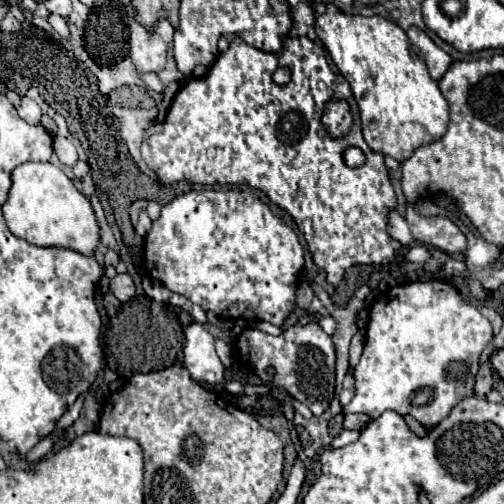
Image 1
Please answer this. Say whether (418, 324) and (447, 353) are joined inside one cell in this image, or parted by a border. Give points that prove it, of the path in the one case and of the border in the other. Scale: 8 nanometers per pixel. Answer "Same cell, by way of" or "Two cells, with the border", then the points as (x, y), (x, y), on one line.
Same cell, by way of (436, 330)

